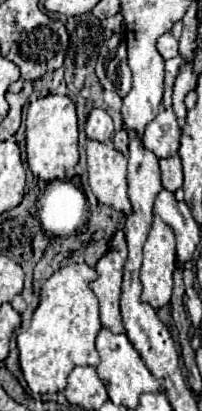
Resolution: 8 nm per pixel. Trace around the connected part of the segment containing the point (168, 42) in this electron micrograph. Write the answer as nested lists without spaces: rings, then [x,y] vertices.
[[[170,32],[164,34],[164,36],[160,36],[160,40],[158,40],[158,52],[162,54],[164,60],[178,56],[178,40]]]

